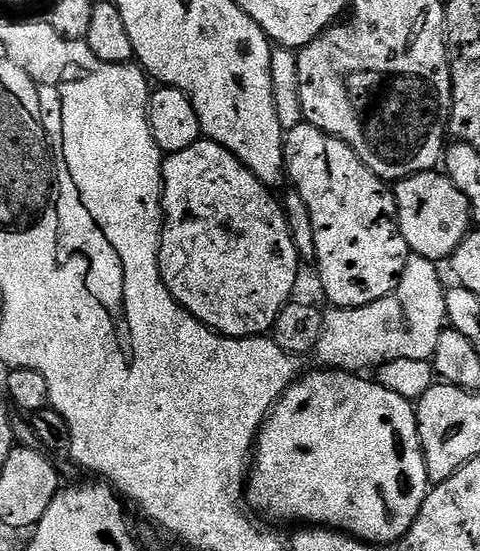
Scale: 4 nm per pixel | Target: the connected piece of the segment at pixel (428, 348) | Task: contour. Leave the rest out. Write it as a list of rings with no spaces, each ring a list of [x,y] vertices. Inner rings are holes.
[[[416,255],[410,256],[407,264],[405,264],[405,270],[401,273],[401,276],[397,278],[397,285],[393,288],[393,292],[389,293],[383,299],[379,299],[375,303],[370,305],[364,305],[358,309],[338,309],[336,307],[329,307],[324,310],[323,313],[323,331],[319,335],[319,343],[315,350],[315,358],[317,357],[316,364],[326,369],[343,369],[347,373],[354,375],[360,374],[361,369],[370,369],[370,371],[376,370],[378,366],[385,363],[390,363],[395,359],[415,359],[428,361],[435,355],[435,347],[439,345],[439,335],[447,327],[447,303],[445,302],[445,291],[447,288],[446,282],[441,282],[441,273],[439,270],[438,262],[429,261],[426,257],[419,257]]]

